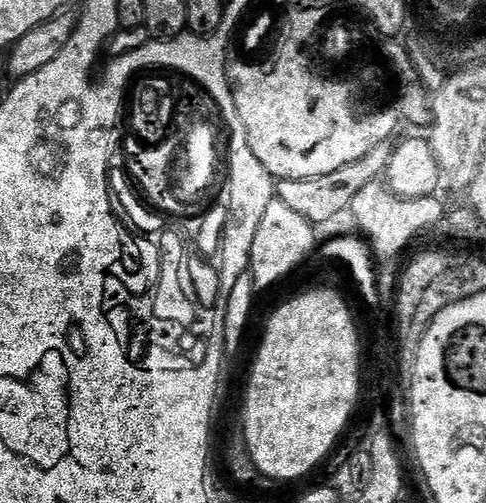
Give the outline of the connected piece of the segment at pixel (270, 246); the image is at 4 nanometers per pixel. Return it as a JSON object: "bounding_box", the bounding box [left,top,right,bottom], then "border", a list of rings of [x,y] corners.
{"bounding_box":[248,197,315,292],"border":[[[276,197],[270,202],[261,218],[260,229],[256,231],[250,250],[248,273],[253,276],[254,286],[259,292],[266,291],[269,287],[276,286],[281,279],[288,278],[313,251],[315,254],[314,231],[315,224],[300,217],[300,213],[296,213],[291,206],[284,205],[284,201]]]}

